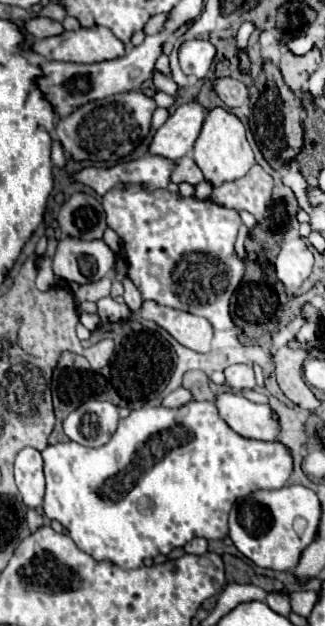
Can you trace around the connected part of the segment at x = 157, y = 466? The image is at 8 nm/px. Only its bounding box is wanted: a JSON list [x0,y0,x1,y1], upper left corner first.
[41,402,293,568]

